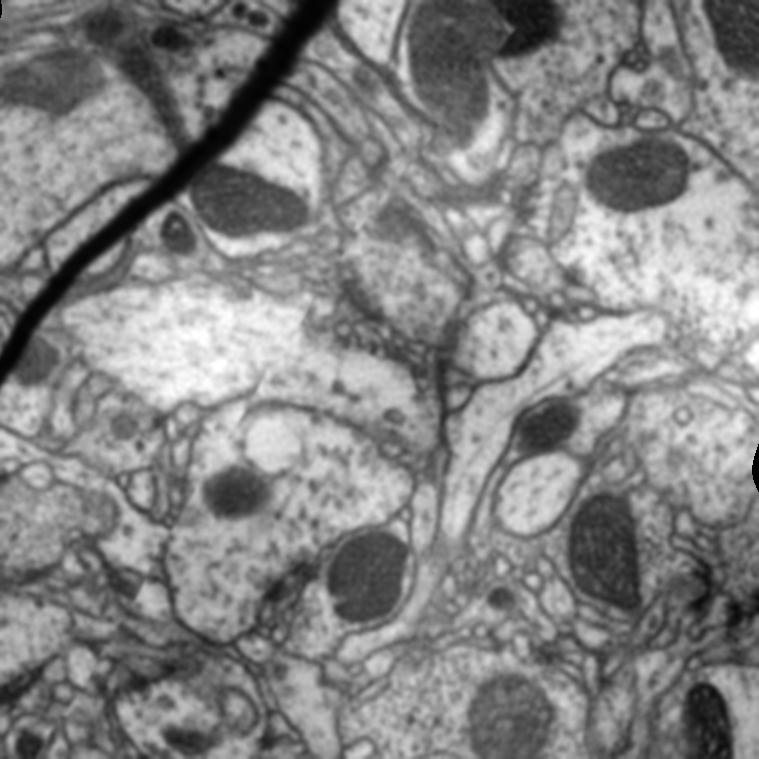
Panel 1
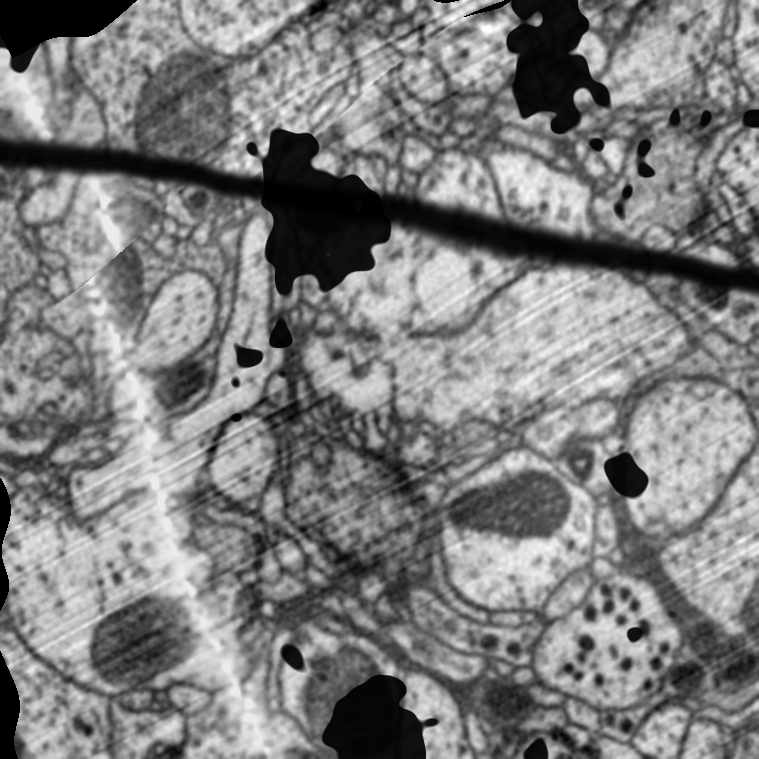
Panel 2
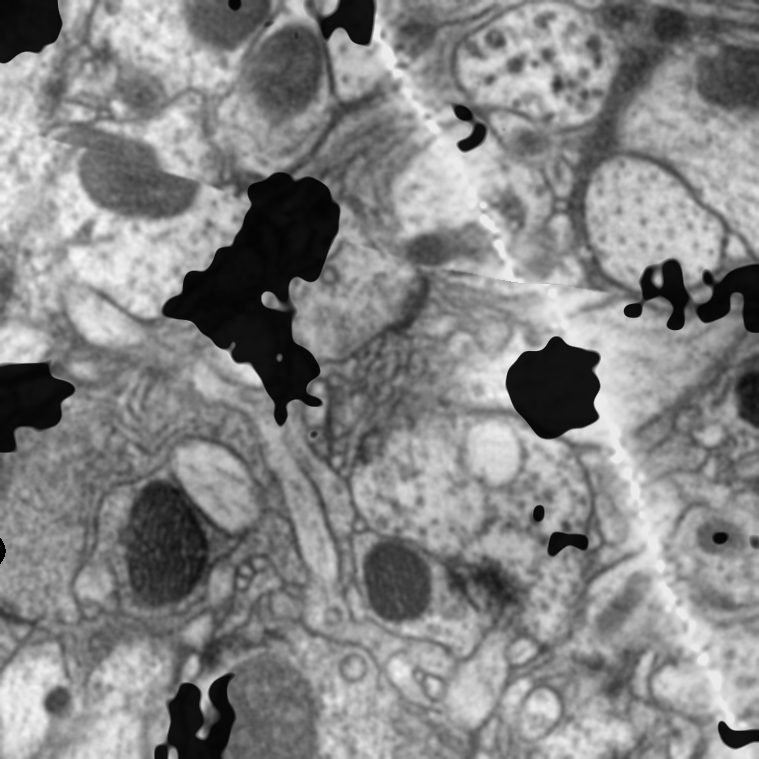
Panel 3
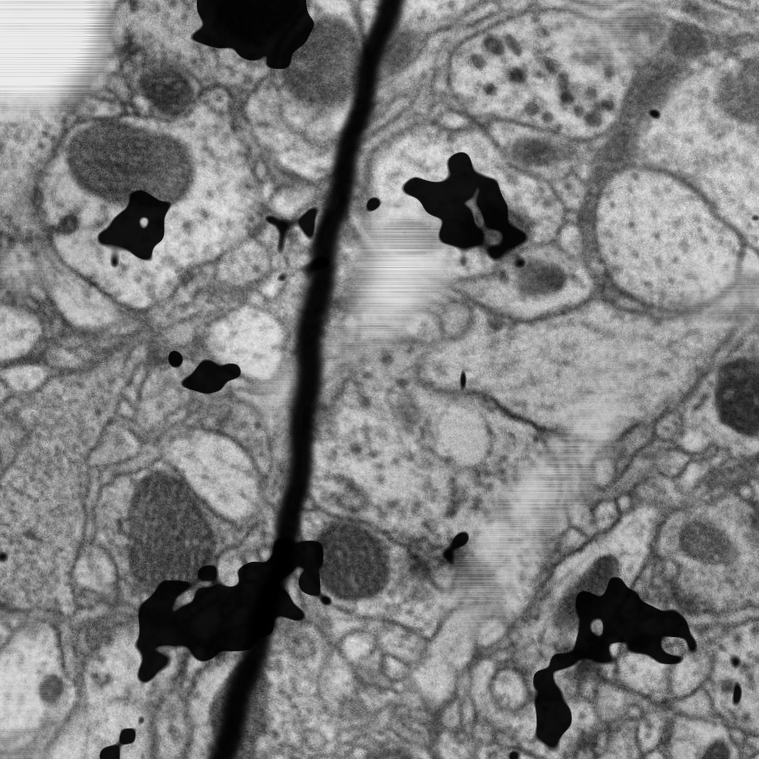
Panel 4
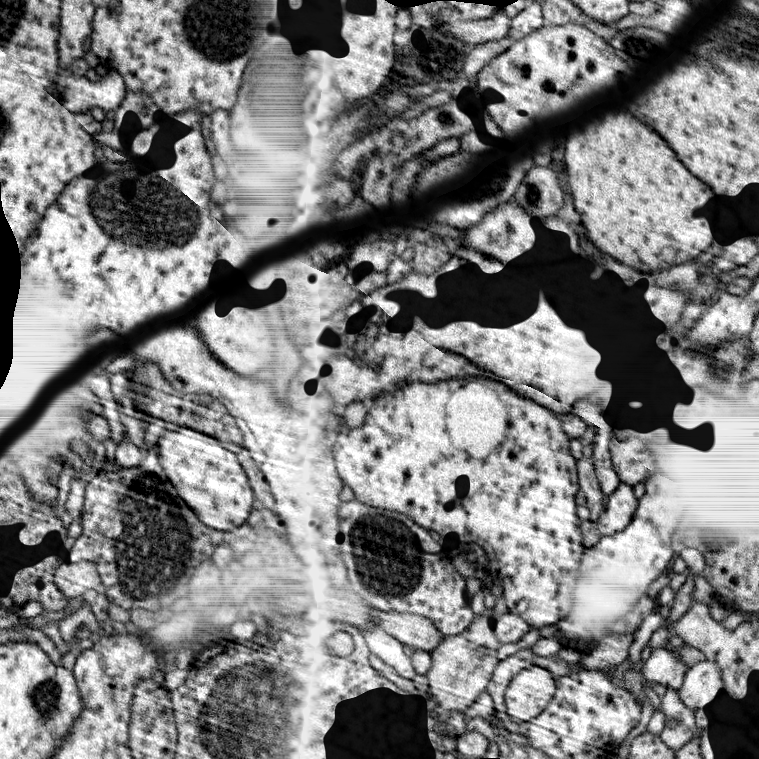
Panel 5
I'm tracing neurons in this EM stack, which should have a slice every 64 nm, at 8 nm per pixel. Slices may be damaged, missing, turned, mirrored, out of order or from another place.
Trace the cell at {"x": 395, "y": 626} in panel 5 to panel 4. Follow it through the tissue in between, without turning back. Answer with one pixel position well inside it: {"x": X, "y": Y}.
{"x": 406, "y": 645}

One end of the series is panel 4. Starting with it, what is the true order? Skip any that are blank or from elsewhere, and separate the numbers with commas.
4, 3, 5, 2, 1

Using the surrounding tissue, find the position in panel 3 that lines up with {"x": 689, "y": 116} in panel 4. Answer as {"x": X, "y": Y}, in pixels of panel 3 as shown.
{"x": 674, "y": 103}

